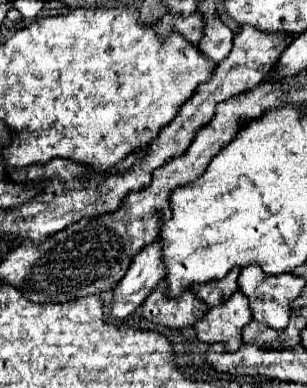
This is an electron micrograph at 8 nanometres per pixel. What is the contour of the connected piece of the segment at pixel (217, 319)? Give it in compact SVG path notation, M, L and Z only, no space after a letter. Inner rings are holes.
M234 292L232 298L212 310L200 320L196 328L198 340L206 344L220 342L226 352L234 352L242 346L242 328L252 320L246 296L242 292Z

